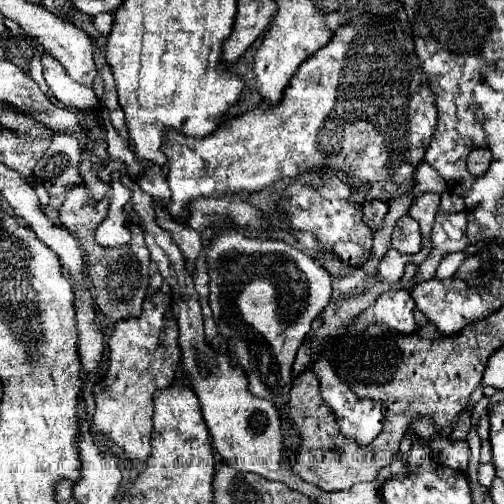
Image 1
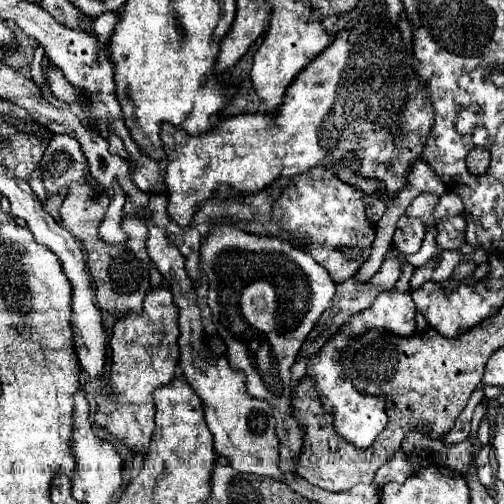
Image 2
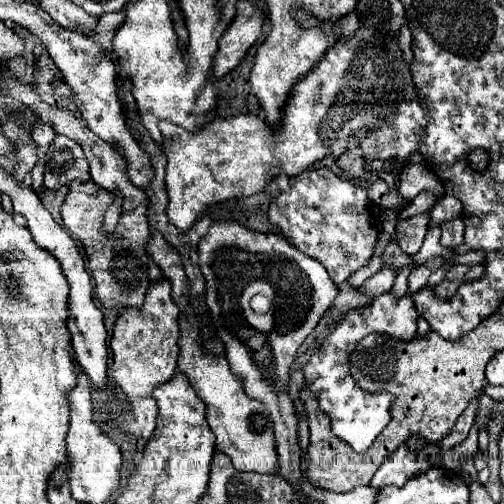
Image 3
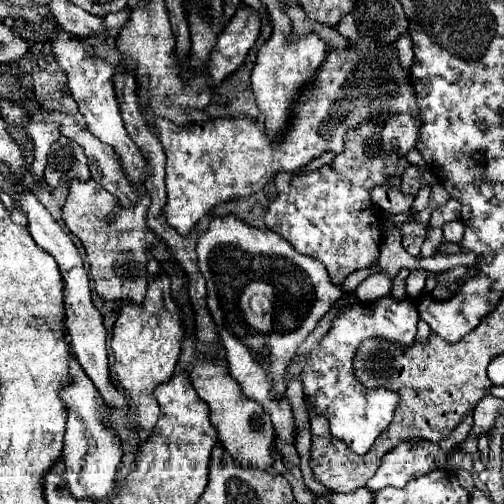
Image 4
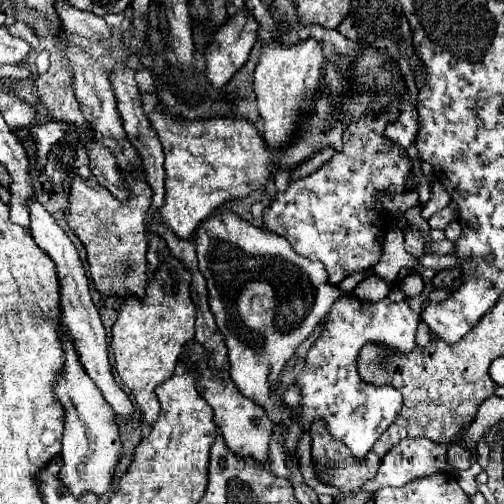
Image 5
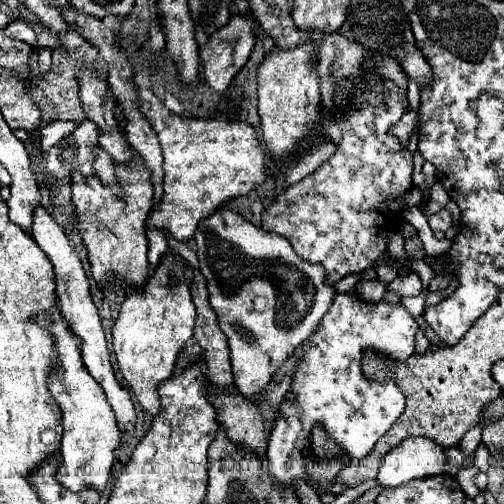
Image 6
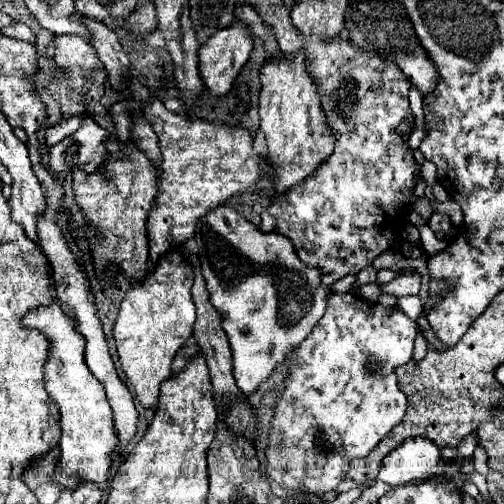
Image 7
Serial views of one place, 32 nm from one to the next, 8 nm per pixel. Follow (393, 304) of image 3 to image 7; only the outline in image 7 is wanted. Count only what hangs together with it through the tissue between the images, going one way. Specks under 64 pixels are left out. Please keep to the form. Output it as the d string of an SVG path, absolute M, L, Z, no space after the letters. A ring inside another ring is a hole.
M346 292L346 294L328 294L328 308L324 312L324 316L320 318L320 324L314 324L310 336L298 344L296 348L292 348L292 352L288 354L288 360L290 360L290 370L288 370L288 376L286 376L286 390L280 392L278 400L276 400L276 410L274 410L274 418L270 422L270 432L268 432L268 446L264 448L264 456L266 456L266 464L272 472L264 472L264 476L282 486L284 490L288 490L290 494L296 494L296 492L310 492L310 494L316 494L316 496L324 496L326 492L334 490L348 474L348 468L350 468L350 462L356 460L356 458L364 458L368 456L376 444L388 436L388 432L392 432L394 426L400 424L400 420L404 418L404 412L406 412L406 396L400 392L398 388L398 378L396 378L396 368L410 362L412 358L412 350L414 350L414 338L418 334L418 324L414 320L410 320L402 310L398 308L384 308L380 304L374 304L374 302L368 302L368 300L362 300L356 292ZM370 364L376 364L376 372L370 370ZM322 440L322 442L320 442Z

